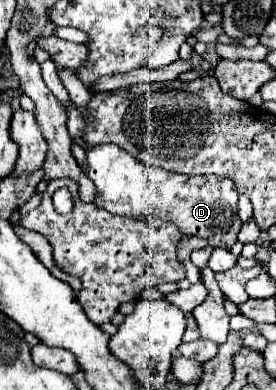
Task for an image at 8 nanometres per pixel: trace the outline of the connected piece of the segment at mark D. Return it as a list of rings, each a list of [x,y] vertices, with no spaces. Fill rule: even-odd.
[[[98,144],[86,150],[86,166],[84,174],[94,182],[96,186],[96,198],[94,204],[98,208],[106,208],[112,214],[134,214],[142,218],[154,218],[160,216],[164,220],[174,222],[182,234],[188,236],[200,236],[206,238],[212,248],[232,248],[236,242],[238,230],[240,230],[240,218],[238,218],[238,192],[234,188],[234,182],[224,176],[186,176],[178,172],[166,172],[162,168],[142,166],[134,156],[130,156],[126,150],[122,150],[116,144]]]

